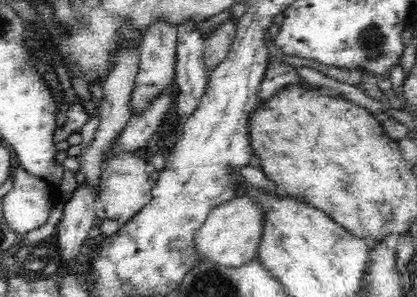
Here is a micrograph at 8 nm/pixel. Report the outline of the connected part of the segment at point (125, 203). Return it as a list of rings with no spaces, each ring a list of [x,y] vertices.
[[[134,152],[118,153],[105,161],[98,185],[98,204],[106,211],[108,219],[124,225],[150,203],[155,184],[150,180],[149,170],[149,164]]]

